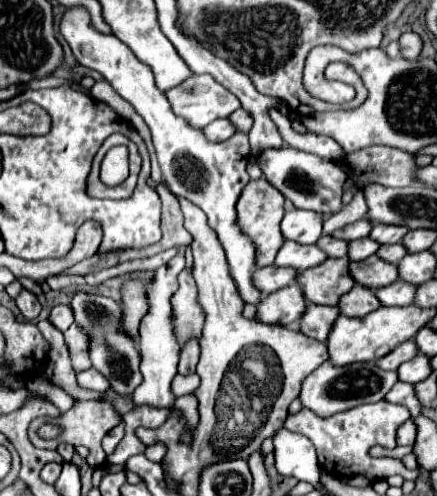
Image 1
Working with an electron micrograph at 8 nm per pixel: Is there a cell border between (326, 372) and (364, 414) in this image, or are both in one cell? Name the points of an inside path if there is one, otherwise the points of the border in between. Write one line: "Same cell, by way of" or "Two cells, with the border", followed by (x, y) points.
Two cells, with the border (302, 407), (311, 409), (317, 415), (328, 417), (332, 414), (358, 407), (359, 405), (378, 403), (385, 398)

